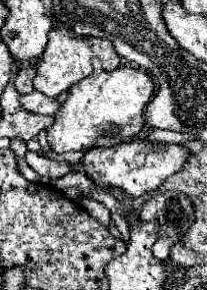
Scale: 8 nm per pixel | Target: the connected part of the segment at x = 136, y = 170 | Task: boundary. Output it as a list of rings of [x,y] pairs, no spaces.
[[[132,137],[120,145],[114,147],[94,147],[86,151],[82,159],[82,167],[86,175],[100,183],[100,185],[110,185],[110,187],[120,187],[132,197],[142,197],[146,191],[158,189],[166,177],[178,173],[184,167],[184,161],[188,159],[190,149],[184,145],[174,145],[174,143],[154,143],[138,137]]]

